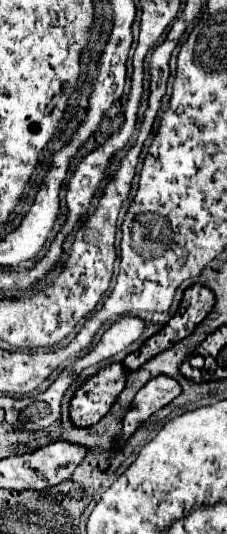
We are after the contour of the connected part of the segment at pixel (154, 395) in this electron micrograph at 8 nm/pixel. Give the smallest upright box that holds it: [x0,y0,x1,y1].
[118,376,182,442]

